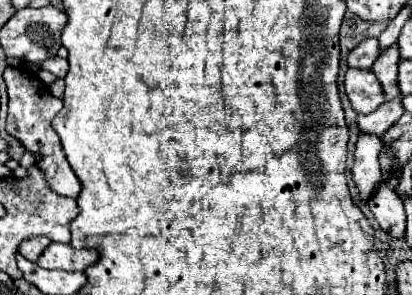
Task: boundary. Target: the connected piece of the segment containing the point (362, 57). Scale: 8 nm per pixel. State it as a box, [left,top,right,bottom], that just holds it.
[348,39,380,69]

